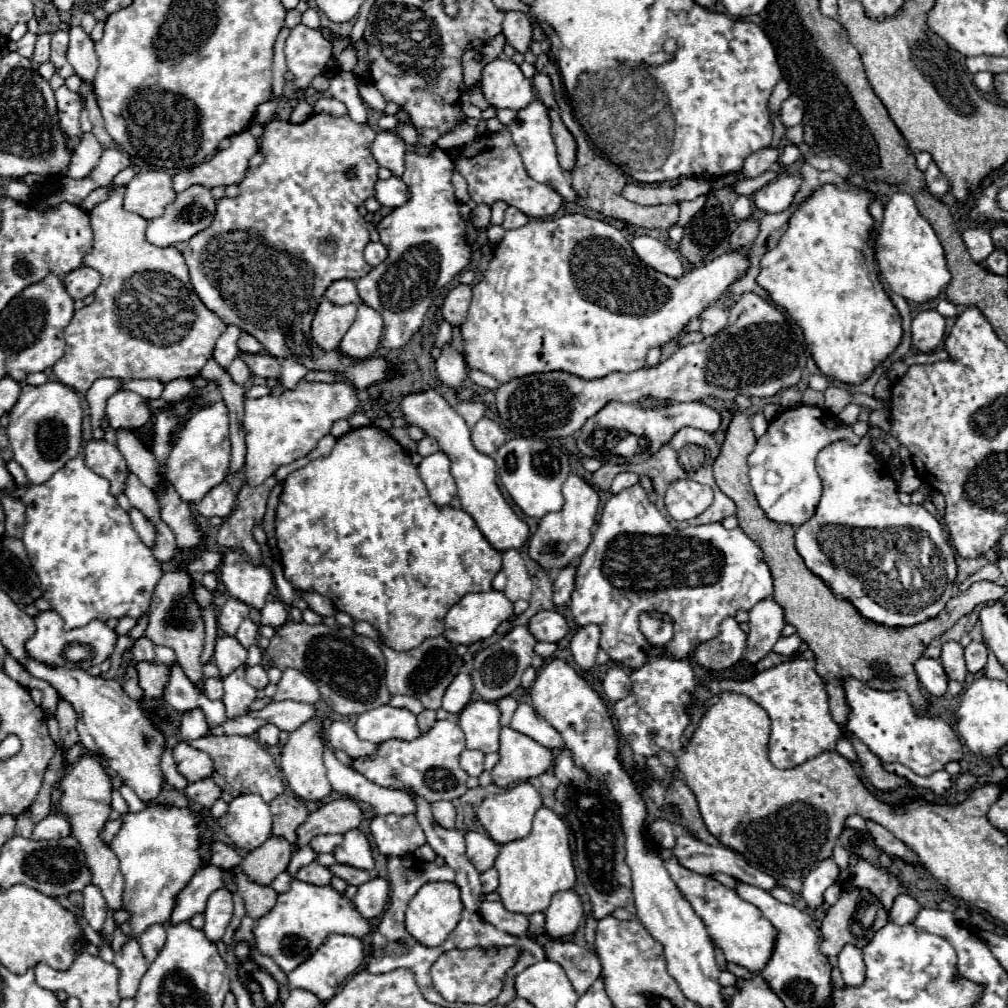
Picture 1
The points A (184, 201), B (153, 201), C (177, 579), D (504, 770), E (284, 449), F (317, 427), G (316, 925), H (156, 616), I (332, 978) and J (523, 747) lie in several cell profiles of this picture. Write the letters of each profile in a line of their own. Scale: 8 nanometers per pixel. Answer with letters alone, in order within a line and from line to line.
A
B
C H
D J
E F
G
I

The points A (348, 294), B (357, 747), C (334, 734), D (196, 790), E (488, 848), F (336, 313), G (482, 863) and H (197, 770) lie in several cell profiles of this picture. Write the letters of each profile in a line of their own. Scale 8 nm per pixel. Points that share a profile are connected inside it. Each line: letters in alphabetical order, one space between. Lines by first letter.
A
B C
D
E G
F
H

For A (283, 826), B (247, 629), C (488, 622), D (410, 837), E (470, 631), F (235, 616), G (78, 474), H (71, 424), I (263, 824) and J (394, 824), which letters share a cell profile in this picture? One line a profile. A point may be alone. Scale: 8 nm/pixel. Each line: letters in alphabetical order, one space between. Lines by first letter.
A
B
C E
D J
F
G
H
I

